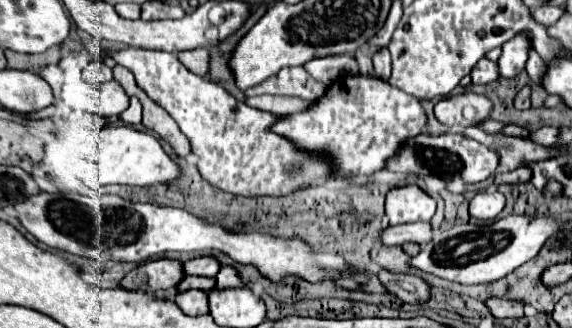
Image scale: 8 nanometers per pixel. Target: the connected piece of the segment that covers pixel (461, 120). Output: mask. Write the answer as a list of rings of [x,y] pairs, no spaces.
[[[475,93],[453,95],[441,99],[435,105],[435,117],[451,129],[479,127],[483,121],[491,117],[491,111],[493,111],[493,103],[487,97]]]

